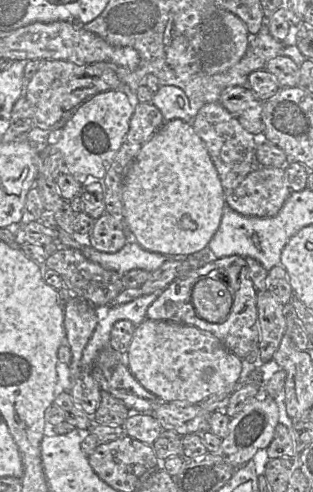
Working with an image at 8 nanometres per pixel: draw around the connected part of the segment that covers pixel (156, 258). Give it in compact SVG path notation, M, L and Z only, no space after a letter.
M56 228L56 229L62 246L79 250L86 258L88 258L92 262L95 262L100 266L102 266L103 268L117 272L119 274L124 274L134 269L141 269L141 270L152 272L158 269L163 263L165 263L167 260L173 257L187 257L187 256L167 256L157 252L152 252L144 249L140 244L138 244L136 241L133 240L129 240L125 244L125 246L116 253L100 252L94 249L93 247L91 247L90 245L82 246L74 239L73 235L69 234L68 232L60 228Z

